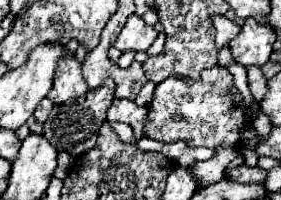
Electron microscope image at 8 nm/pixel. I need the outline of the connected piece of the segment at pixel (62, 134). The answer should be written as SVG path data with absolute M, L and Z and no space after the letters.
M106 80L98 90L88 90L88 94L84 94L82 98L74 100L74 102L64 102L52 108L48 120L44 122L44 136L46 140L58 150L58 152L68 152L72 156L80 156L86 150L94 148L100 126L106 120L106 110L110 108L114 100L114 82Z

